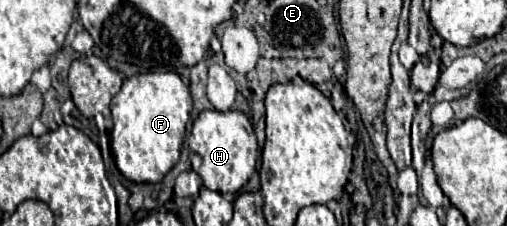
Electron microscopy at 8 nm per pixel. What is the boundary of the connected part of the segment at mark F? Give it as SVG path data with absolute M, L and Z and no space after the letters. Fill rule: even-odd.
M148 72L124 80L122 90L110 102L113 120L111 153L124 178L132 182L158 182L166 176L180 158L190 108L190 90L174 72Z

